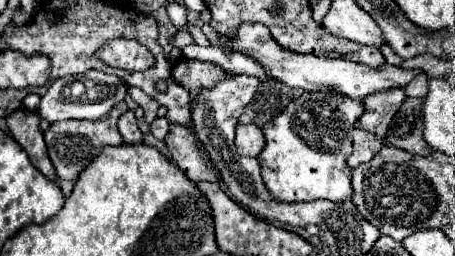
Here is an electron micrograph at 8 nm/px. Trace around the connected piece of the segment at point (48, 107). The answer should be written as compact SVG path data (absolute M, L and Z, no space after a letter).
M88 70L84 74L74 74L68 78L58 78L48 92L42 96L38 104L38 116L48 120L48 122L58 122L58 120L98 120L108 114L108 110L122 102L126 96L126 84L112 74L104 74L98 70Z

